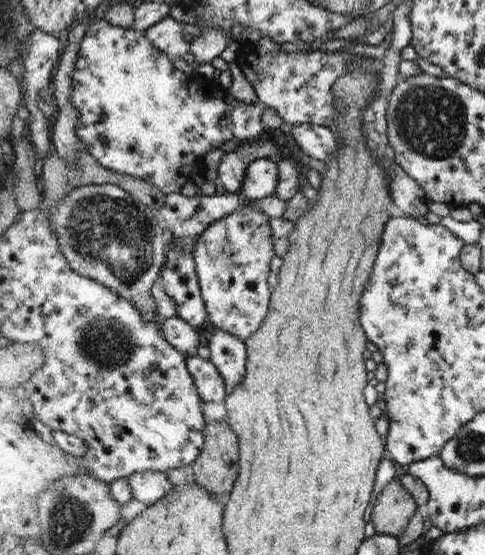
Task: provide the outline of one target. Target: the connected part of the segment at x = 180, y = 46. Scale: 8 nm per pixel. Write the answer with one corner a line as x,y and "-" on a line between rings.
171,17
147,30
147,37
154,46
171,57
184,56
193,49
193,41
188,41
184,25

